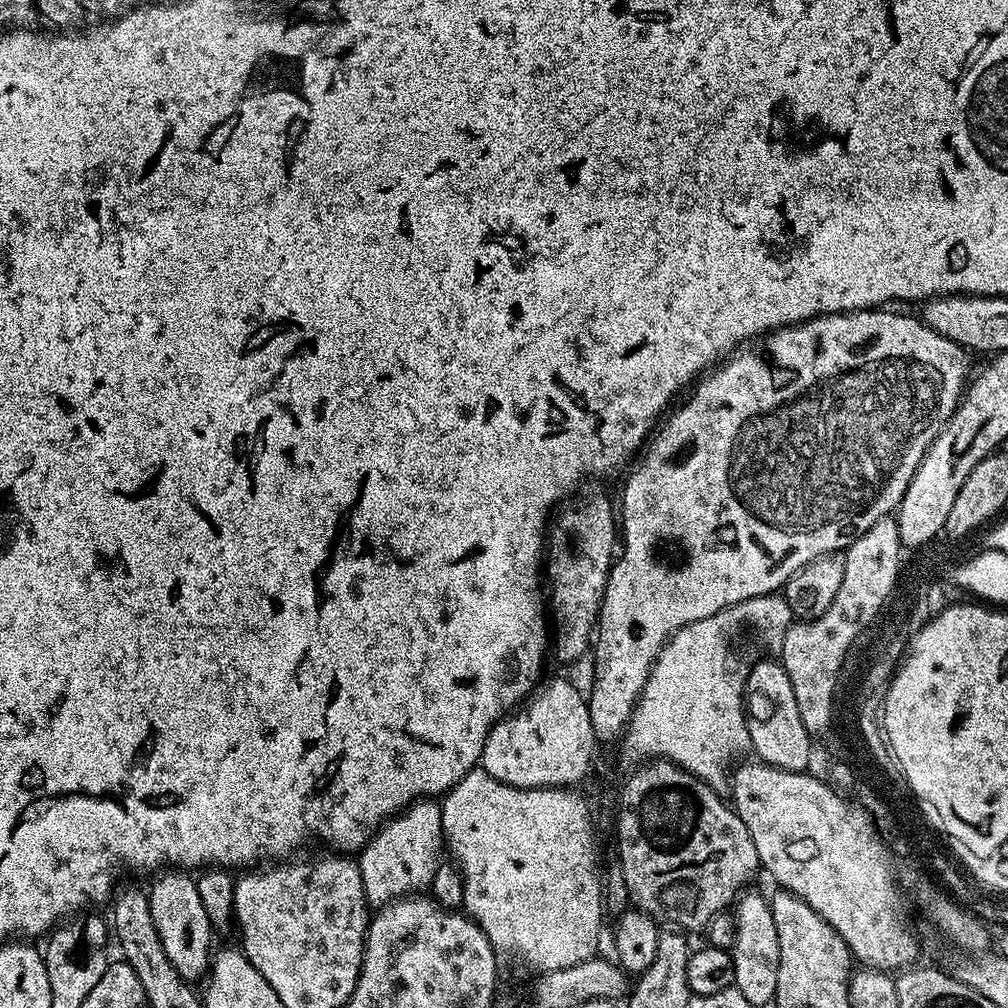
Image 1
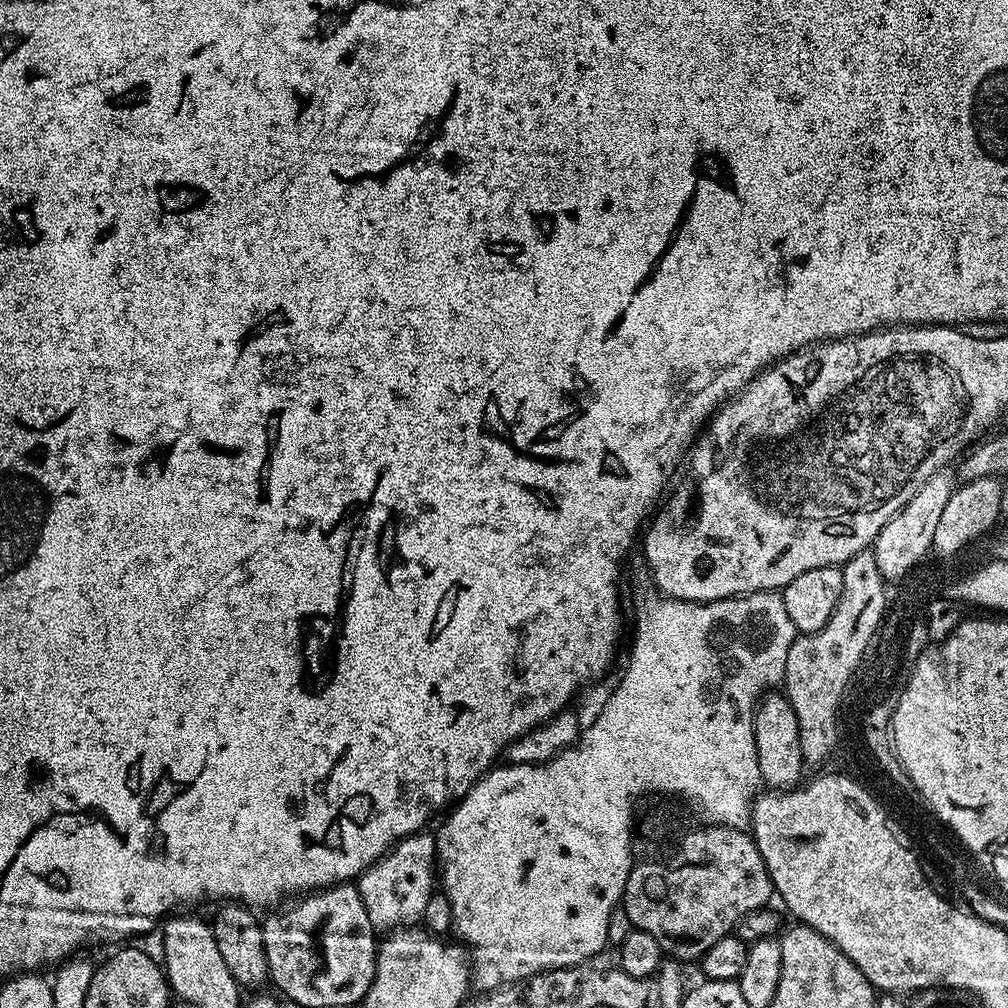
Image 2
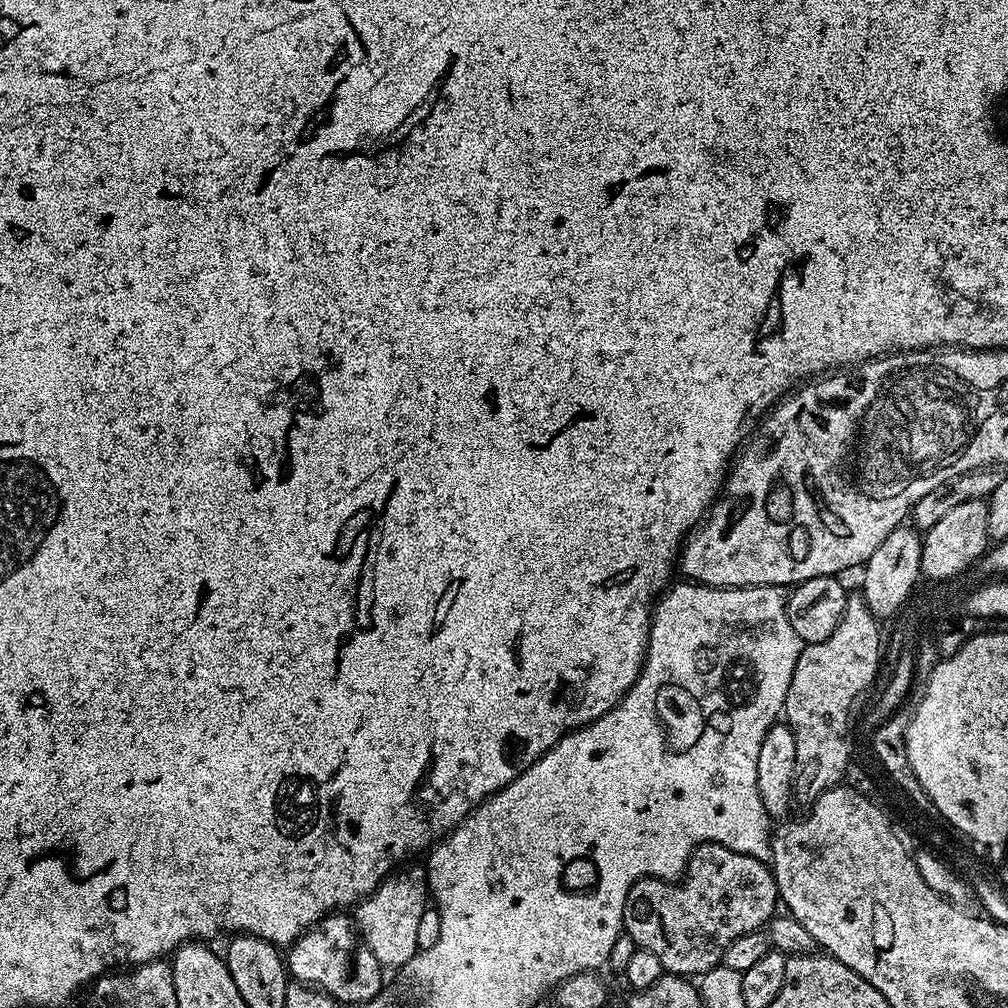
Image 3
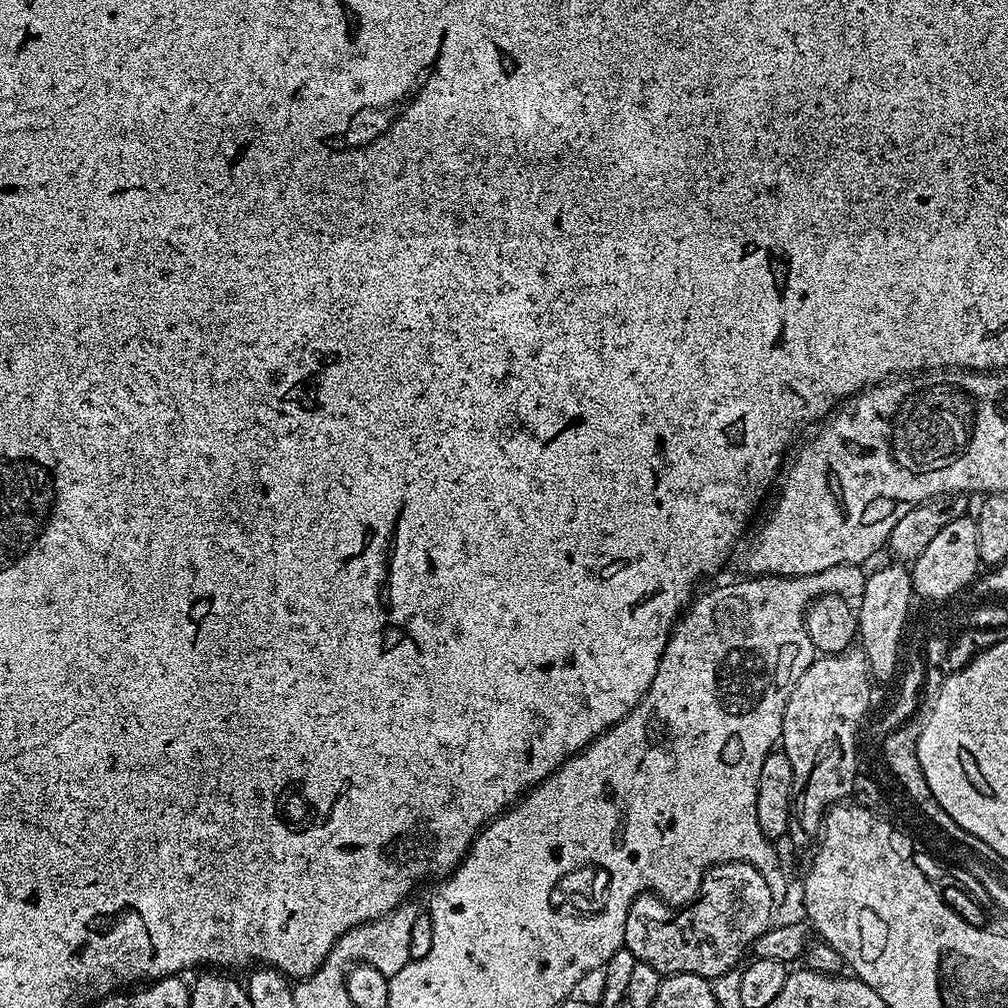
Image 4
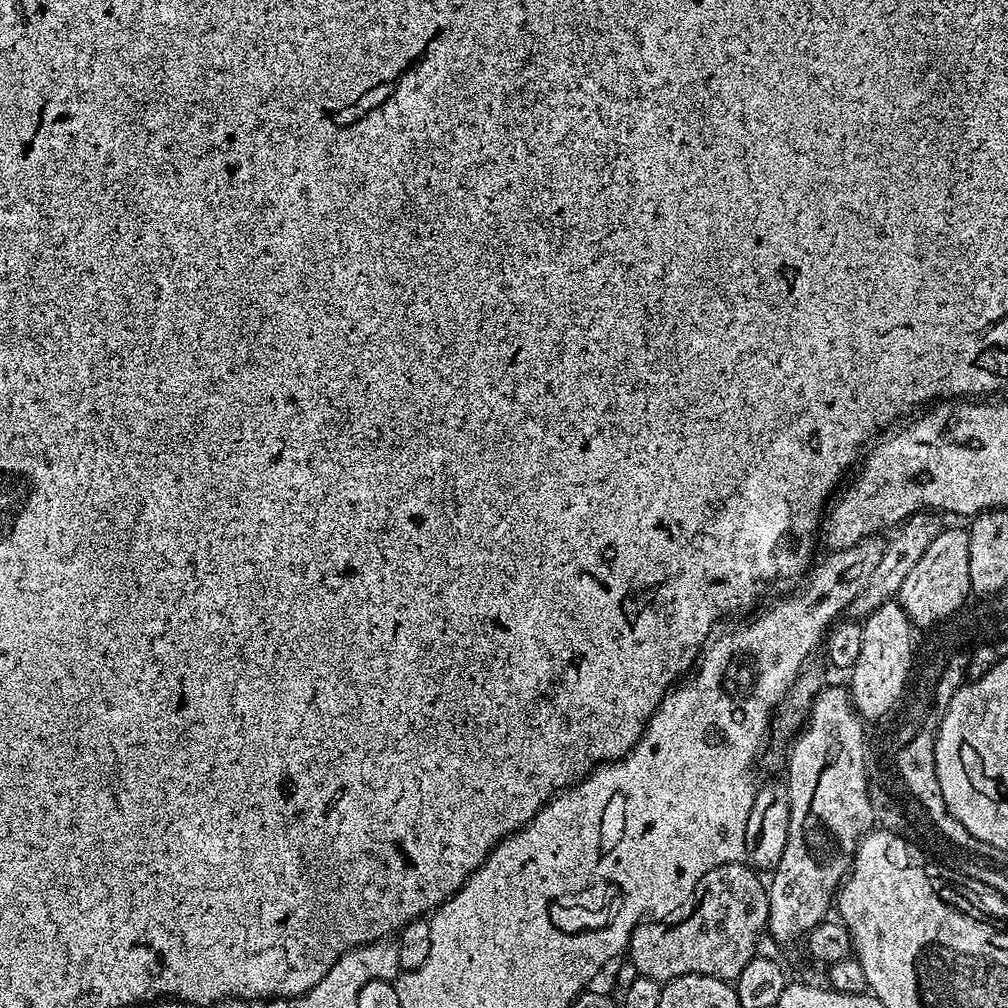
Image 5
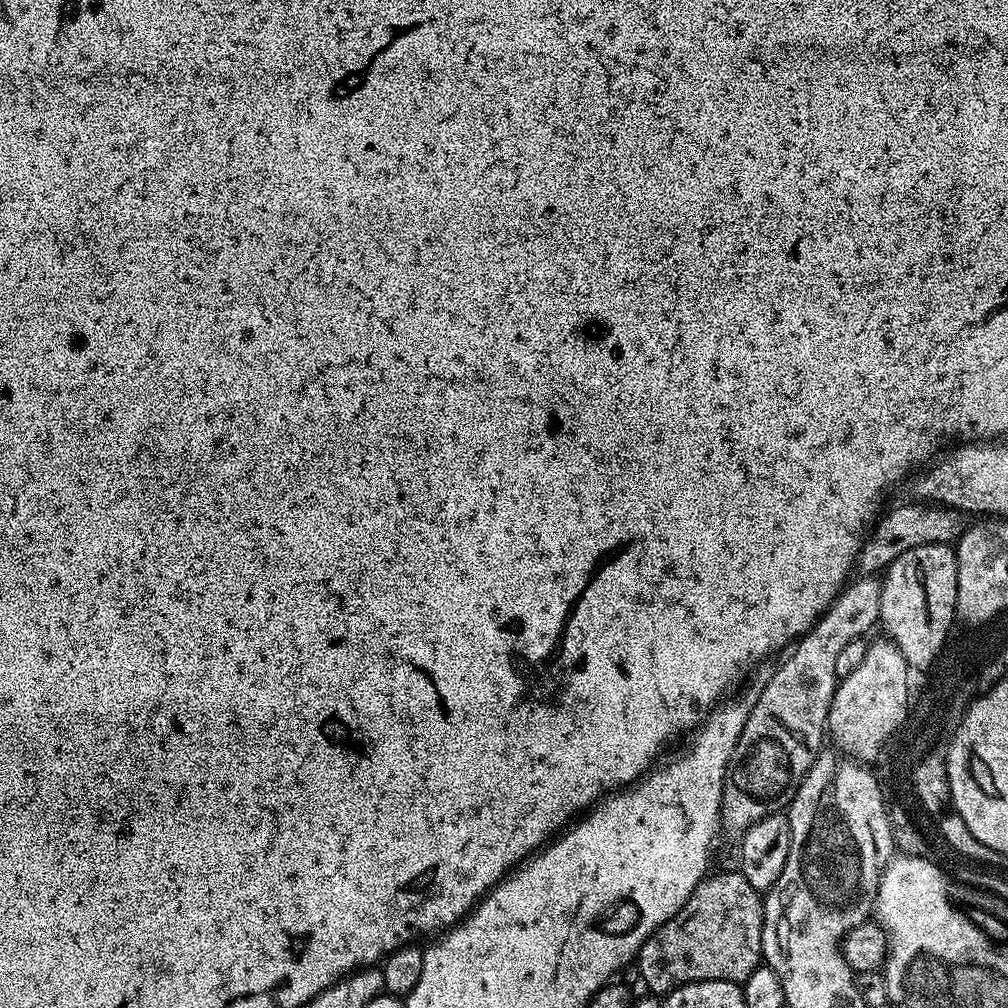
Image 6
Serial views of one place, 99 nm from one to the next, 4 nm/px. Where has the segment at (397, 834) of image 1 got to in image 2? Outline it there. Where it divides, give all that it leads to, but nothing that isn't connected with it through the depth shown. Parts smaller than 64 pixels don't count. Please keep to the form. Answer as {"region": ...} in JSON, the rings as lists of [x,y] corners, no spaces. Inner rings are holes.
{"region":[[[421,830],[398,841],[381,860],[358,877],[362,906],[366,906],[366,914],[370,914],[370,922],[377,933],[387,934],[423,921],[426,902],[430,902],[434,891],[432,880],[434,884],[437,864],[435,835]]]}

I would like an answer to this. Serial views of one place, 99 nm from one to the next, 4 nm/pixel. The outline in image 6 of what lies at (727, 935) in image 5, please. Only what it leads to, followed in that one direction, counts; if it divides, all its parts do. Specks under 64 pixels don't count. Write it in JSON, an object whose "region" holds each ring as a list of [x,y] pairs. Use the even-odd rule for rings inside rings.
{"region":[[[739,870],[716,872],[704,877],[700,885],[693,890],[690,898],[660,927],[652,933],[638,953],[640,976],[649,993],[663,994],[673,992],[678,986],[695,980],[729,980],[740,984],[762,964],[762,926],[764,925],[764,902],[761,893],[746,882]]]}

